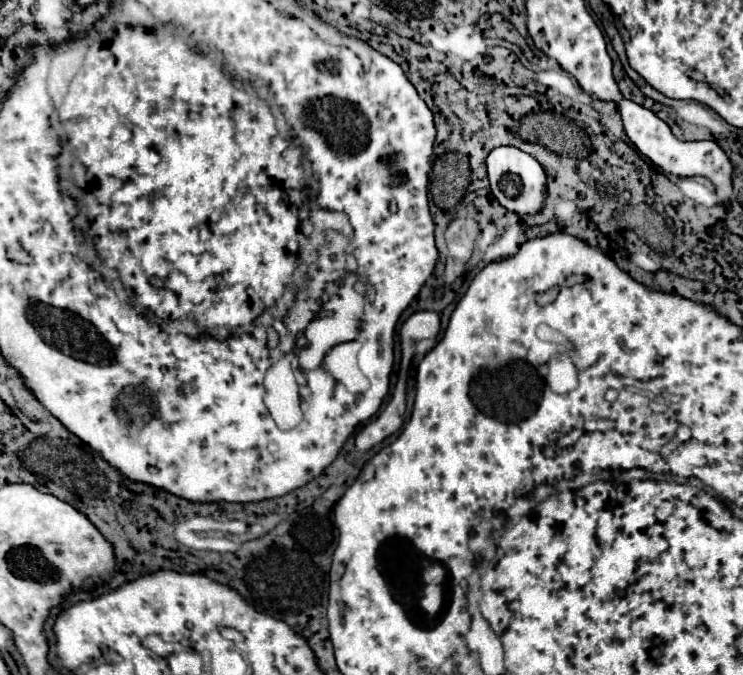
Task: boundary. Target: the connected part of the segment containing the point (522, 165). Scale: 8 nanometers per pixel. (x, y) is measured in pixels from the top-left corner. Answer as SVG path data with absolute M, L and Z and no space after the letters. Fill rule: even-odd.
M501 146L501 148L495 148L489 152L487 156L487 172L489 172L489 182L491 182L491 192L495 194L495 198L511 212L519 214L519 216L525 216L525 214L537 214L543 210L545 206L545 198L547 198L547 176L545 176L545 170L541 168L541 164L527 152L519 150L519 148L513 148L513 146ZM505 174L517 174L521 178L521 184L523 184L523 190L519 192L517 198L505 198L503 190L501 190L501 178Z

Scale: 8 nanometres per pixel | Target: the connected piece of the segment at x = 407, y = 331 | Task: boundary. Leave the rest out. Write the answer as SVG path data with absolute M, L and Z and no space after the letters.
M421 310L421 312L411 314L399 332L403 360L411 360L411 346L415 342L421 342L425 338L435 338L439 330L441 330L441 322L439 322L437 312Z

